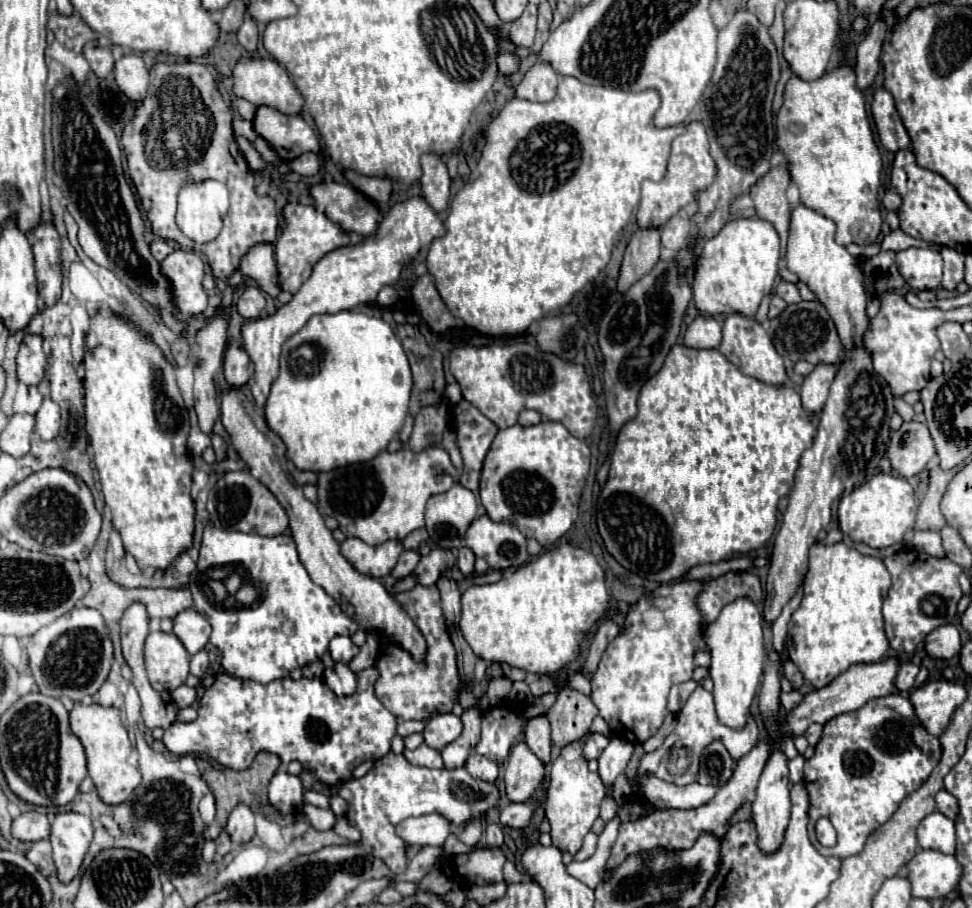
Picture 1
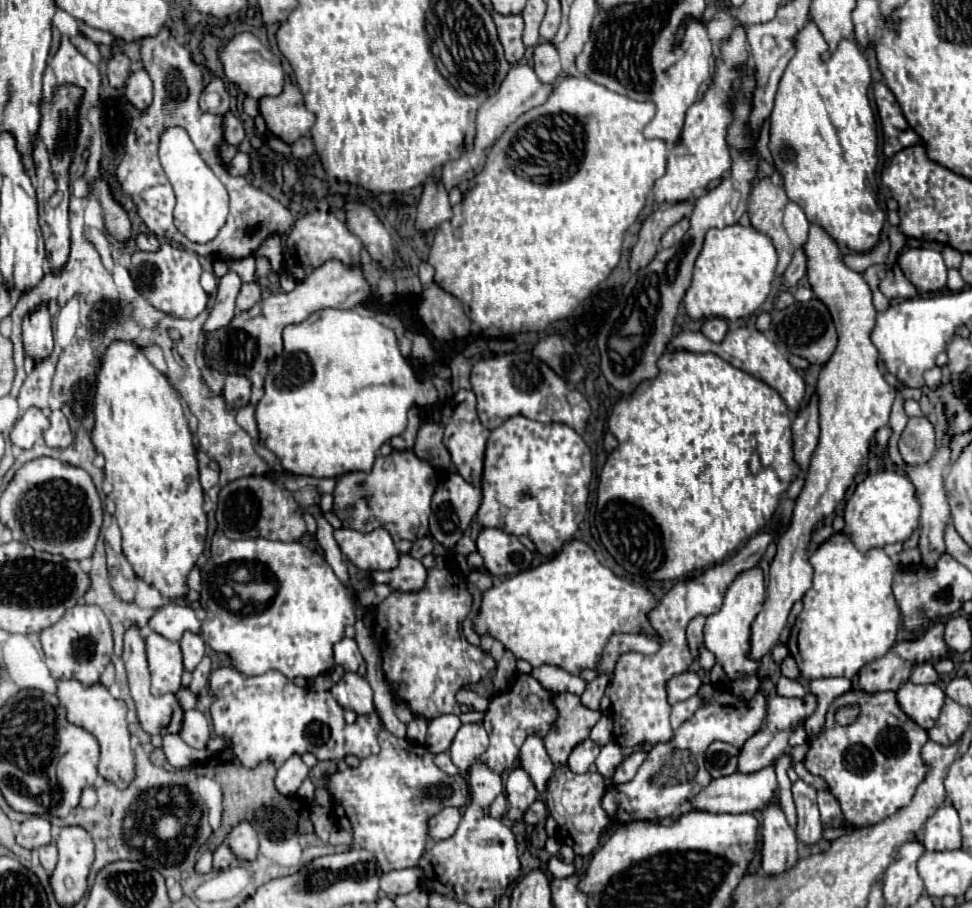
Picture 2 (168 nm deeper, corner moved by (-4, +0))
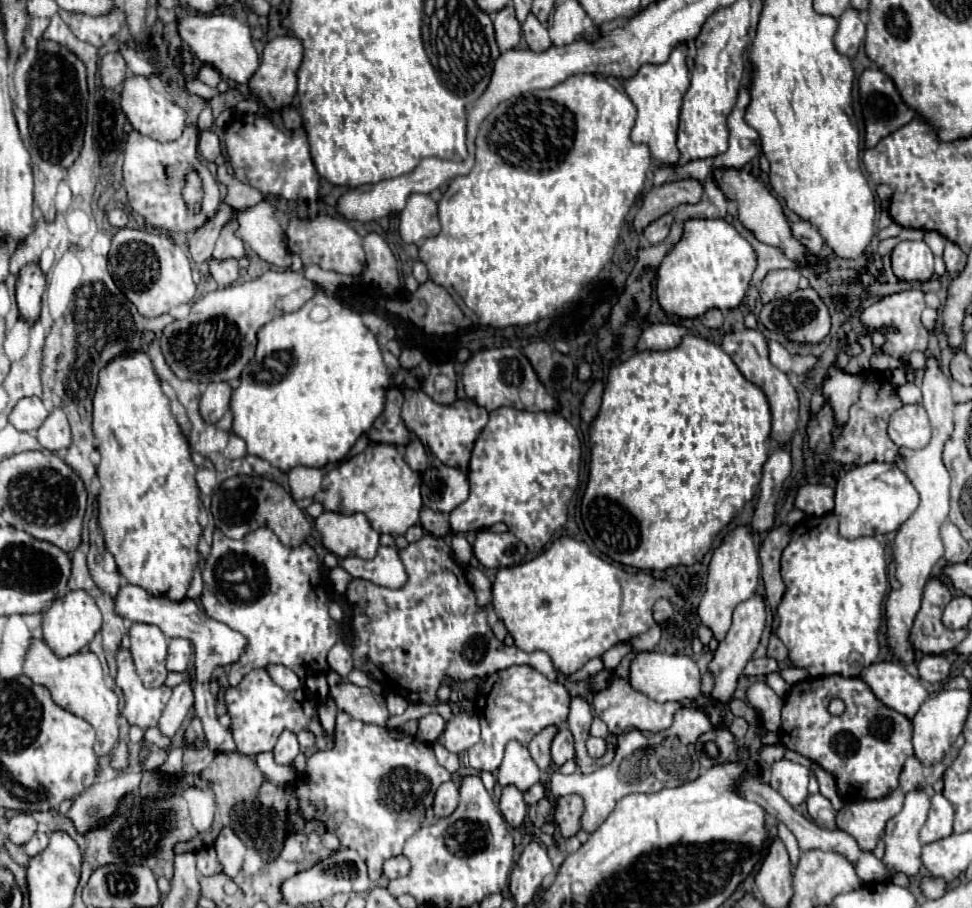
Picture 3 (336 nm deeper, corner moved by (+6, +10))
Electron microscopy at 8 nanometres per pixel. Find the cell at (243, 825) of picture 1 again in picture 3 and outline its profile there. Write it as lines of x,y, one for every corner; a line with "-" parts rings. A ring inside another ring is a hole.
225,827
219,833
219,837
215,839
215,849
217,849
217,857
221,861
223,873
227,873
229,877
235,877
243,865
245,843
235,835
235,831
231,827

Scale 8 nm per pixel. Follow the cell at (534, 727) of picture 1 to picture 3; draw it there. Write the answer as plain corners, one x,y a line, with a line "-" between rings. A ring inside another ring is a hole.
509,741
503,763
499,767
499,785
515,785
517,789
527,791
531,785
539,783
539,777
541,771
529,749
519,741

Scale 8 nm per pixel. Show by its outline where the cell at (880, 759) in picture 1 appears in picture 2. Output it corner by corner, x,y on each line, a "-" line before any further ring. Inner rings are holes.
851,689
839,695
827,711
823,731
809,741
809,751
803,759
805,767
813,775
825,777
829,791
841,803
843,827
825,829
825,839
841,837
847,827
867,827
893,815
897,809
905,807
917,785
923,781
927,767
921,759
921,749
929,741
927,731
921,729
913,719
909,719
895,699
893,691
865,693
-
843,705
859,705
861,715
853,725
841,727
833,721
833,715

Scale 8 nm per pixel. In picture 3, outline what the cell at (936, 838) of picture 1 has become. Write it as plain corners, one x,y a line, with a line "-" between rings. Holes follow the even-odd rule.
935,793
931,797
931,809
929,809
927,821
919,833
921,843
925,845
925,843
939,841
943,837
949,837
953,833
951,825
953,825
953,807
941,793

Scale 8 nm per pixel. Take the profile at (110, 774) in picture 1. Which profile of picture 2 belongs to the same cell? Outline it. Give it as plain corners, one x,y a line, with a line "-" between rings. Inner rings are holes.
61,679
57,681
57,697
63,709
67,711
67,719
89,733
93,733
101,745
101,759
99,759
99,773
113,781
119,787
127,787
135,777
133,765
133,751
129,745
129,729
127,729
127,705
121,699
115,699
103,683
83,685
77,679

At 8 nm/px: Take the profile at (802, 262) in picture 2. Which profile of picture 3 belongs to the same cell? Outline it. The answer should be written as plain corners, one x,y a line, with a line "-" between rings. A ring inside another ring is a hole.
807,221
791,223
791,231
793,231
793,237
795,237
801,245
805,245
805,249
807,249
809,255
817,255
817,253
821,251
823,239
821,239
819,231
817,231
811,223
807,223

